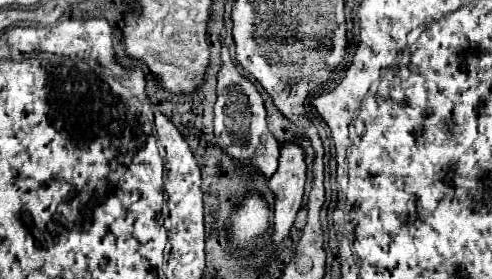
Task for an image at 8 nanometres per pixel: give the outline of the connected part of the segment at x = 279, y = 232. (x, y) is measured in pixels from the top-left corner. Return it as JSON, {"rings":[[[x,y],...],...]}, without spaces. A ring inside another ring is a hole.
{"rings":[[[283,142],[279,168],[269,180],[269,188],[275,194],[275,216],[271,238],[275,246],[289,236],[295,214],[303,202],[303,188],[307,178],[305,150],[295,142]]]}

